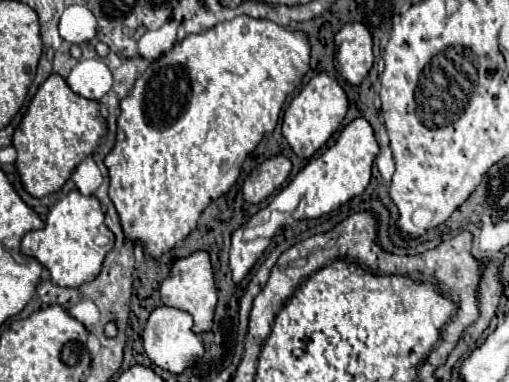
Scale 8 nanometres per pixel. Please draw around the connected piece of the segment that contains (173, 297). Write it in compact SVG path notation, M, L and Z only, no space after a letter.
M198 251L198 253L192 253L190 257L178 259L172 265L170 275L160 285L160 299L166 307L174 307L190 313L194 319L192 331L196 335L210 331L212 319L214 319L214 307L216 307L216 287L214 287L214 273L212 273L208 253Z

